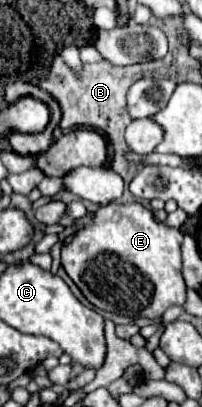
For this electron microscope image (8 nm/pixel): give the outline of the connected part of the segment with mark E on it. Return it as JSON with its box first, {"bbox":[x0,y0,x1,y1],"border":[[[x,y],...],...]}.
{"bbox":[62,203,186,317],"border":[[[108,203],[100,209],[94,211],[94,223],[90,227],[84,227],[76,233],[74,241],[70,245],[62,247],[62,265],[66,269],[66,273],[70,275],[70,279],[78,285],[78,289],[84,293],[84,297],[98,309],[104,311],[112,311],[118,315],[130,315],[130,317],[160,317],[168,307],[172,305],[182,305],[186,299],[186,285],[184,285],[184,277],[182,277],[182,255],[180,255],[180,243],[182,243],[182,233],[180,229],[172,229],[160,221],[156,221],[154,213],[150,209],[144,209],[140,203],[130,203],[130,205],[122,205],[122,203]]]}

